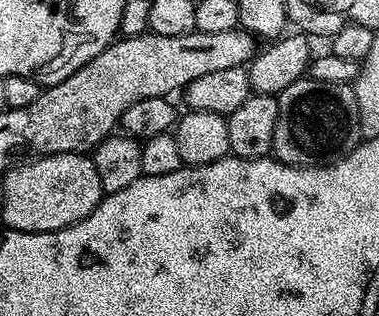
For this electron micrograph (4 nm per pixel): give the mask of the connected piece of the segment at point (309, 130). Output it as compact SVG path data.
M303 77L277 96L279 117L275 121L272 154L292 167L327 167L338 163L363 142L359 105L348 83L324 83Z

